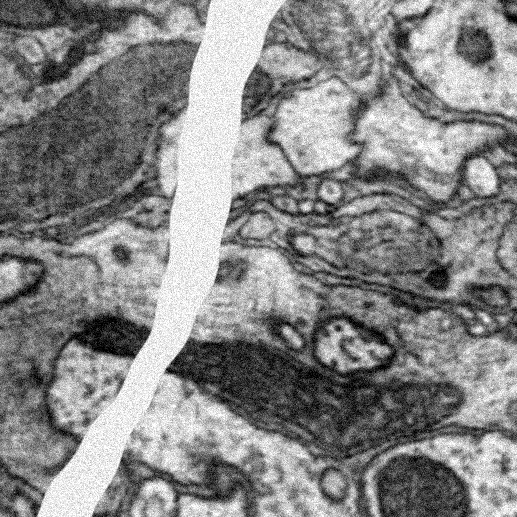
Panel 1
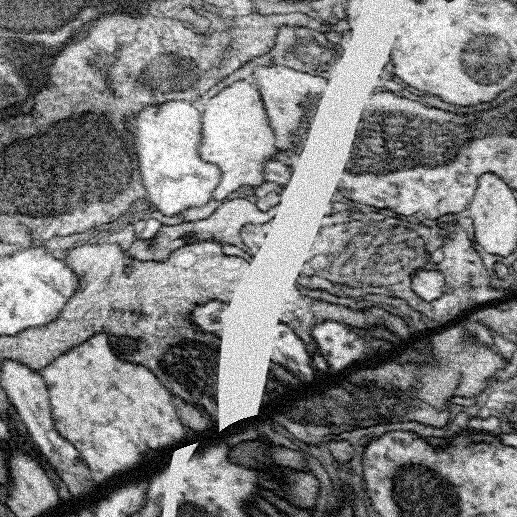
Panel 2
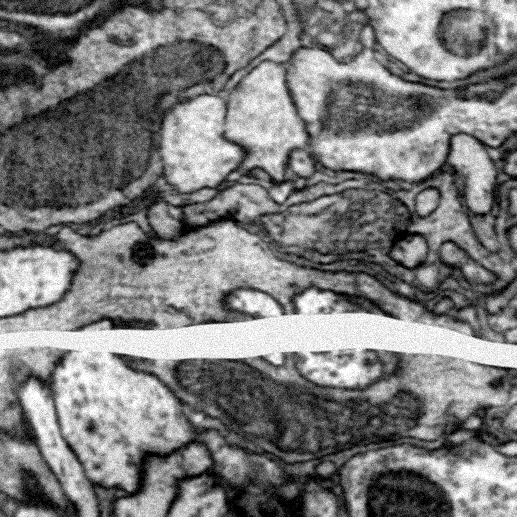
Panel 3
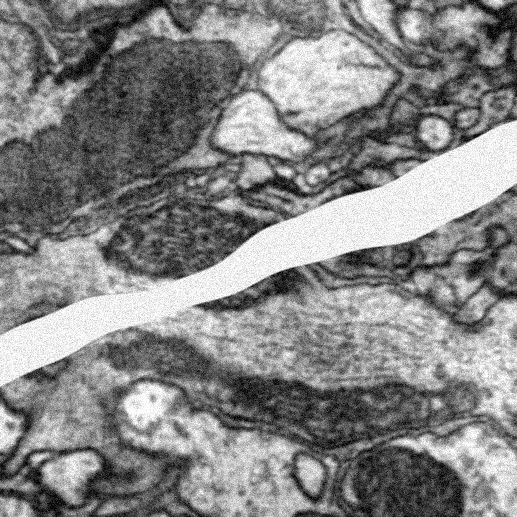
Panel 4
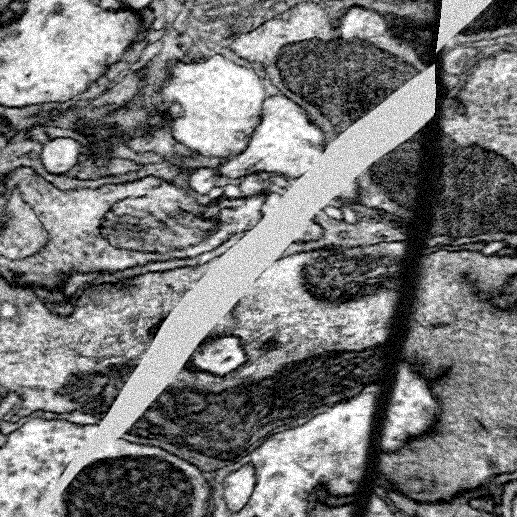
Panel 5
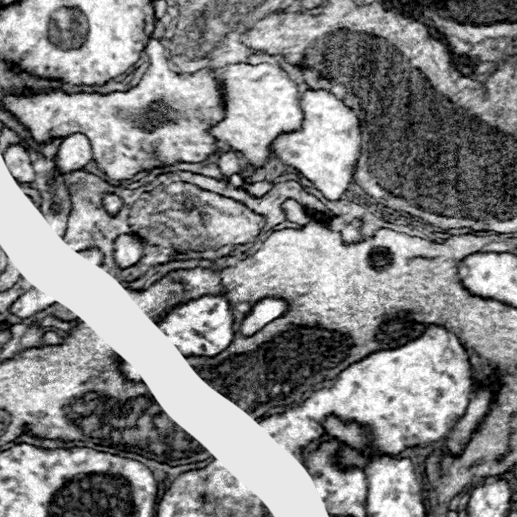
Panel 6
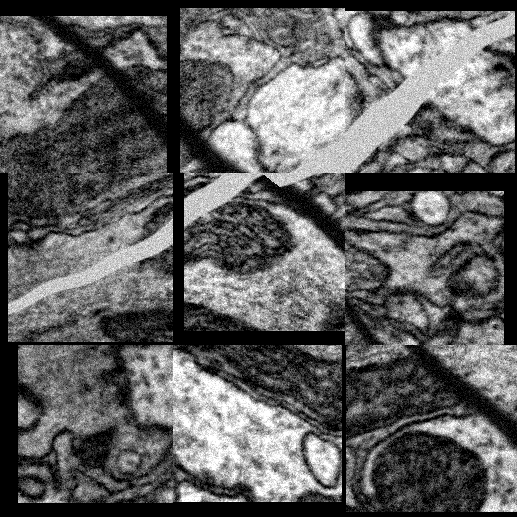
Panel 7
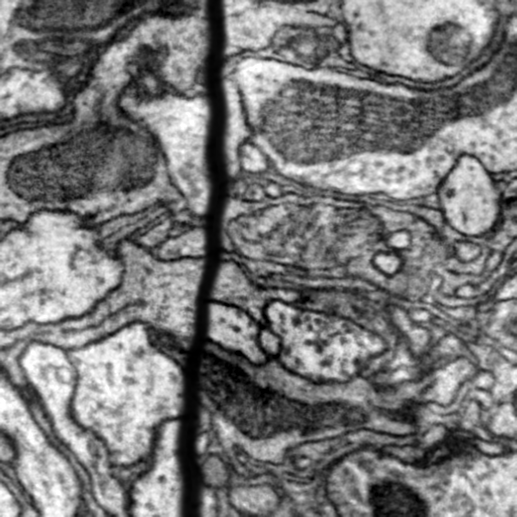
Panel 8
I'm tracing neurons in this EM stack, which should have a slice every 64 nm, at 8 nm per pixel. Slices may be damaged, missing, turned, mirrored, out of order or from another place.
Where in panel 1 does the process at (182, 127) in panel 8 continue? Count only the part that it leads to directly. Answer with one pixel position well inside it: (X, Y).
(242, 163)

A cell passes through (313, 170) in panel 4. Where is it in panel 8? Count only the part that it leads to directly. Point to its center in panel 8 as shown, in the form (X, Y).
(252, 161)

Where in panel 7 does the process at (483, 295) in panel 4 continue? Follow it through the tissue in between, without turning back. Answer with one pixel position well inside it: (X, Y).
(439, 343)

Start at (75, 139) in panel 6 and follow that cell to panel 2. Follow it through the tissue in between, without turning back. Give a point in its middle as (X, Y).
(496, 216)

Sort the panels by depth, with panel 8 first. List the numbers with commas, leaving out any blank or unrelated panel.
8, 2, 3, 6, 1, 5, 7, 4

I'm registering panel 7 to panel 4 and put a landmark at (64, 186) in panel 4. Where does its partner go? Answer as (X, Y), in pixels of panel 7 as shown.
(75, 174)

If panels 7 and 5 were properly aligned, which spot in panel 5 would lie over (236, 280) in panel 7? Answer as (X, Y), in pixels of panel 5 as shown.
(342, 319)

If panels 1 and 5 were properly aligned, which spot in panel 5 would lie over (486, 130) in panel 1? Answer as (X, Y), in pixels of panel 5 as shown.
(47, 114)

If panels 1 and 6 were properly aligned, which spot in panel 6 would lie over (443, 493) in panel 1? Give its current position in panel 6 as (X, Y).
(69, 502)

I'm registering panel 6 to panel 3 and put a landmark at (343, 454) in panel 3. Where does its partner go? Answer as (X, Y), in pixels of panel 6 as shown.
(152, 463)

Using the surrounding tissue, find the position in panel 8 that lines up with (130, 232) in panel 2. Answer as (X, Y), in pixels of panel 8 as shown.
(162, 228)

